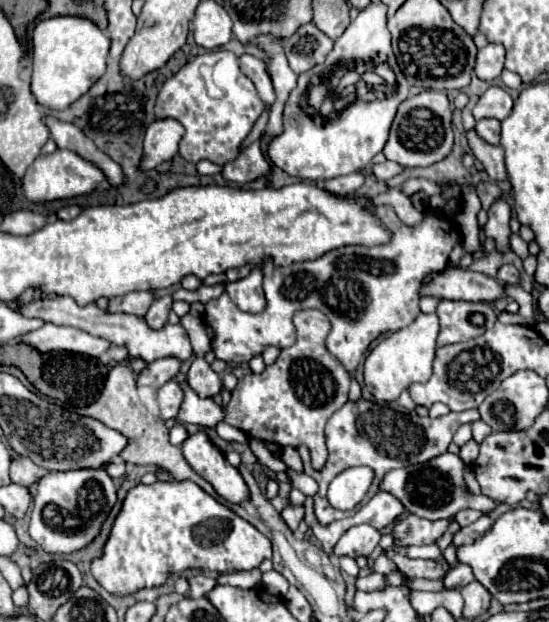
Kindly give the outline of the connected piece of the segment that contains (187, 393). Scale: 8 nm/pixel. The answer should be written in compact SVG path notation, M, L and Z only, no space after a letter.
M190 360L180 366L180 372L174 378L180 384L180 388L184 390L184 402L180 406L178 418L180 418L180 422L190 422L190 424L214 428L224 418L224 410L214 400L204 400L200 396L196 396L196 392L186 382L188 368L190 368Z

